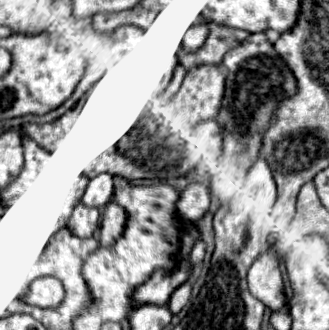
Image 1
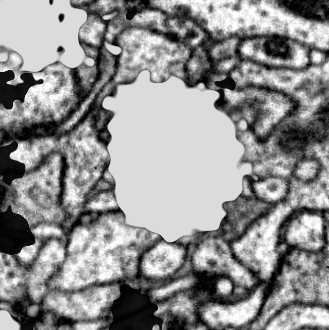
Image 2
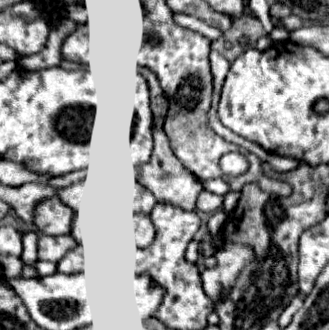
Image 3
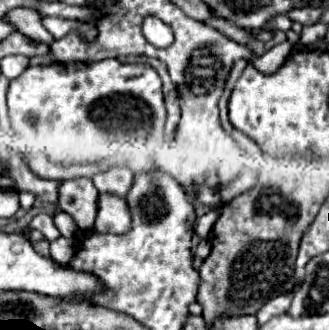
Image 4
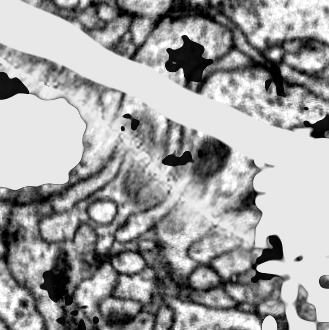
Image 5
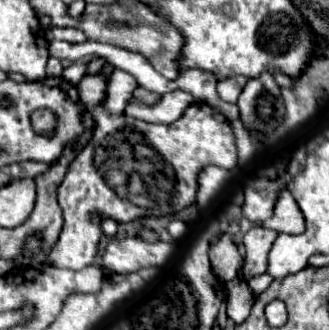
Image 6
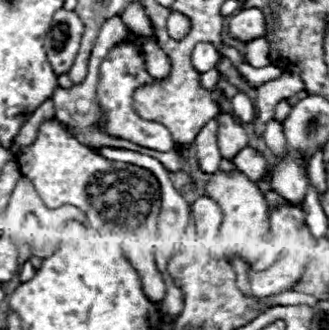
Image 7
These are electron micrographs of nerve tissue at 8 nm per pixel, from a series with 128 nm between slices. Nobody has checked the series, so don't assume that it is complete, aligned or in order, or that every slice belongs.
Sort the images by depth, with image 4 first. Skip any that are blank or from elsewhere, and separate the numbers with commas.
4, 3, 5, 7, 2, 6, 1

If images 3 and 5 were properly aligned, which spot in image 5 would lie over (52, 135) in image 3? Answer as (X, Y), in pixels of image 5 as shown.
(235, 167)

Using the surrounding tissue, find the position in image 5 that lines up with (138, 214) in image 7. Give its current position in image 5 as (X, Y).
(128, 193)

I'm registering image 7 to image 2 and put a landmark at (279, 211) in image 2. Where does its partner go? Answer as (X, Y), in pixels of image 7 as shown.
(221, 57)

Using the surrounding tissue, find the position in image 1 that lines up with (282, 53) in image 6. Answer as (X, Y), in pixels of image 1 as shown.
(293, 27)

